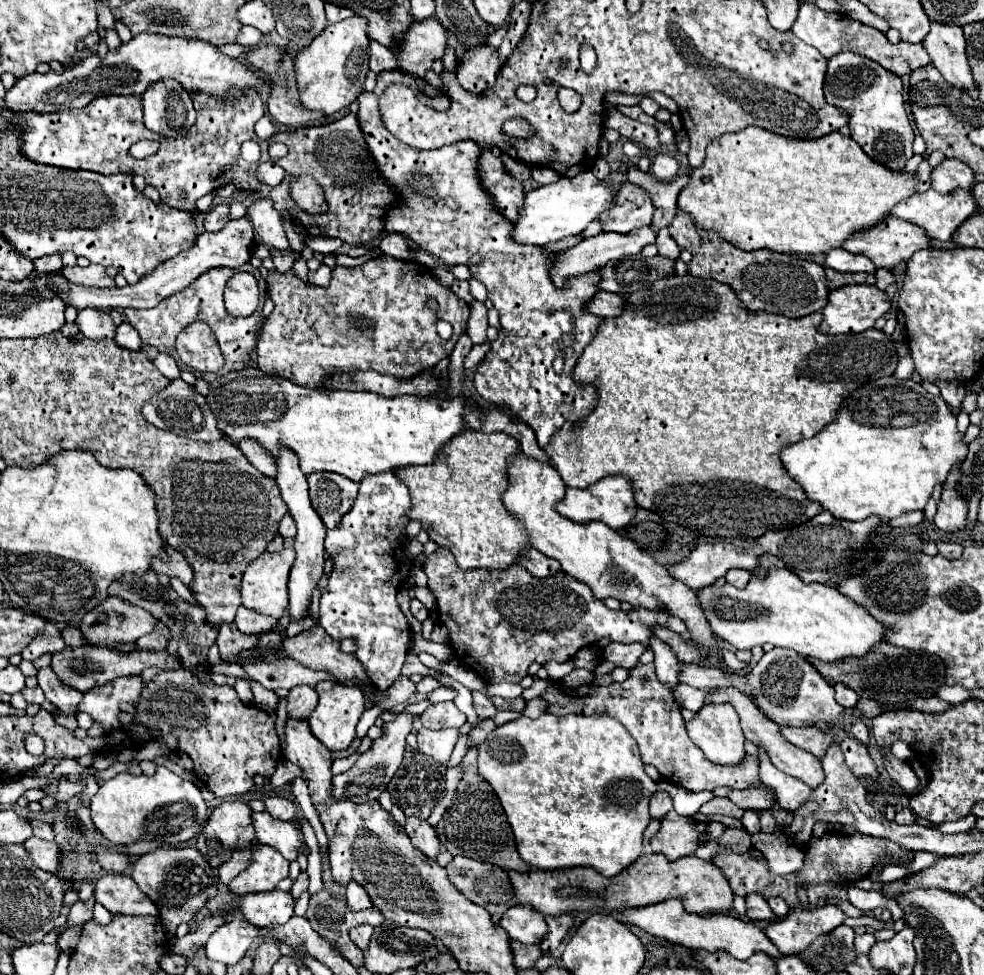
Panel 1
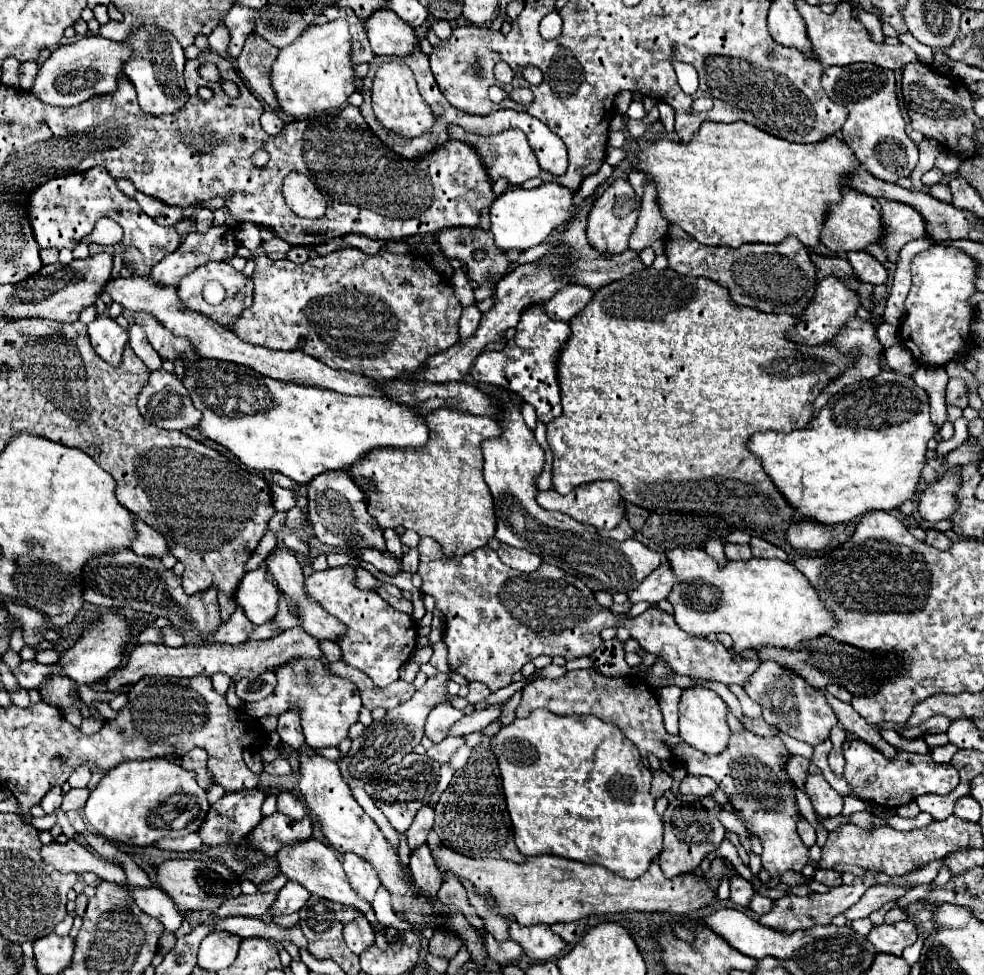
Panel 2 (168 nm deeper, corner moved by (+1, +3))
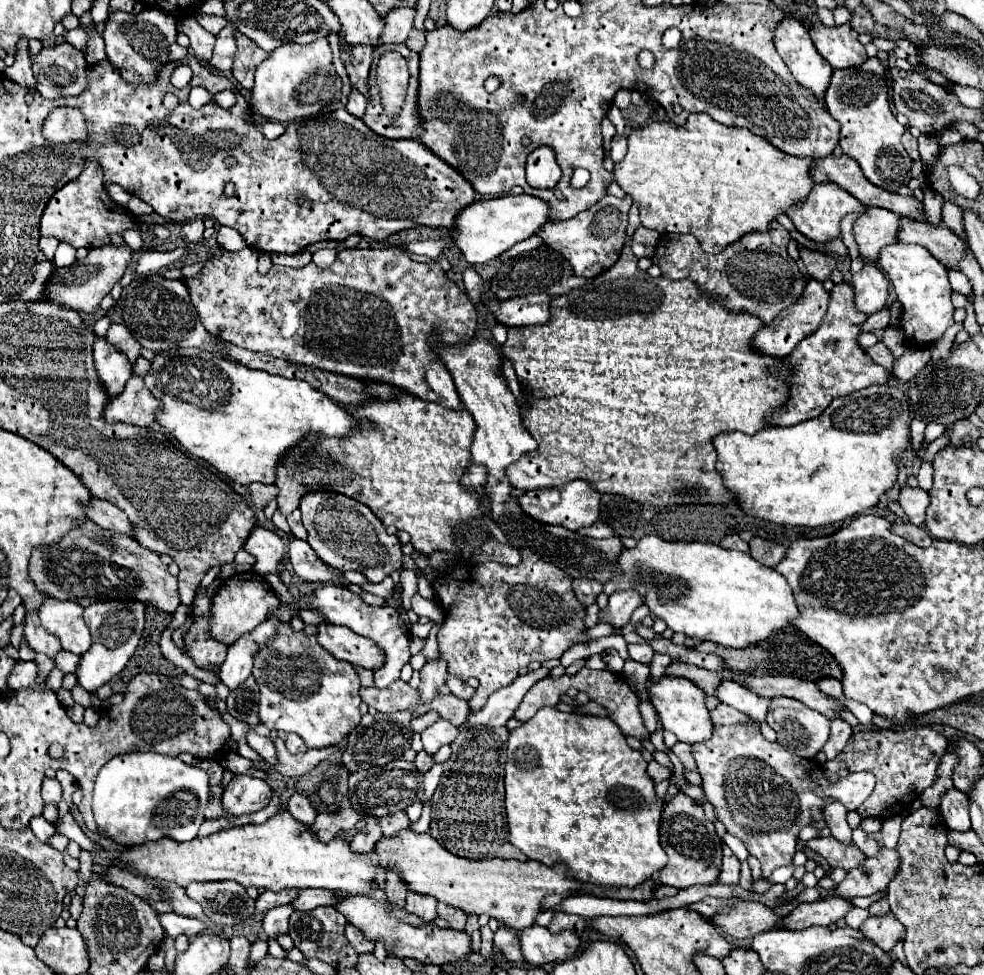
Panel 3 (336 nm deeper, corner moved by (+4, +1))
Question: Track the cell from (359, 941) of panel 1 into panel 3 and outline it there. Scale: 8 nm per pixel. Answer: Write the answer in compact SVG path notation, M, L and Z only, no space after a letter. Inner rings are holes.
M347 925L347 927L345 927L345 937L347 937L347 941L351 943L351 947L353 947L357 953L373 953L373 941L367 939L357 927Z

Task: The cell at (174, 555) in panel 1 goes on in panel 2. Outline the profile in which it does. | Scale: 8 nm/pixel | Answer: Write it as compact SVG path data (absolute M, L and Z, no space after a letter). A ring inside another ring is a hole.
M136 521L136 539L132 541L132 551L136 551L136 555L144 555L144 557L158 557L162 559L164 555L170 553L166 539L154 531L152 527L148 527L144 521Z

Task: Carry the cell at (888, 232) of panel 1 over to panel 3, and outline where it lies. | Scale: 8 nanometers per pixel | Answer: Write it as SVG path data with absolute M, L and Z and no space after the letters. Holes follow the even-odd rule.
M819 183L819 185L813 185L813 189L805 201L791 205L785 213L793 221L797 231L801 231L803 235L807 235L809 239L813 239L817 243L827 243L829 239L839 237L839 221L847 213L853 213L853 211L863 211L863 205L851 193L847 193L845 189L841 189L835 183Z

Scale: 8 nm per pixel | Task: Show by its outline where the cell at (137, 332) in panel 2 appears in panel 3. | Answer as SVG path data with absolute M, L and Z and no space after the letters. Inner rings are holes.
M111 325L107 335L105 335L105 341L109 345L113 345L117 351L125 353L127 359L133 363L137 357L139 357L139 343L133 339L133 335L129 333L129 329L125 325Z

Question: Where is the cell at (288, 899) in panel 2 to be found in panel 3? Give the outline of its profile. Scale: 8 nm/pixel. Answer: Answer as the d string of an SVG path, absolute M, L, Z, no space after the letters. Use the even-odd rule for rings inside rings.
M301 889L297 901L293 901L295 909L299 911L311 911L315 907L335 907L343 897L341 891L331 891L331 889Z

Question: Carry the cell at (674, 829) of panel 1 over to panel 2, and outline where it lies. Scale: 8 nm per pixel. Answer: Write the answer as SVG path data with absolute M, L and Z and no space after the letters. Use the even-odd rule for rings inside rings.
M670 795L668 809L664 813L664 847L658 855L660 869L666 877L676 877L694 871L708 853L716 851L716 847L724 839L724 833L724 825L712 811L708 811L700 803L684 803L678 797Z

